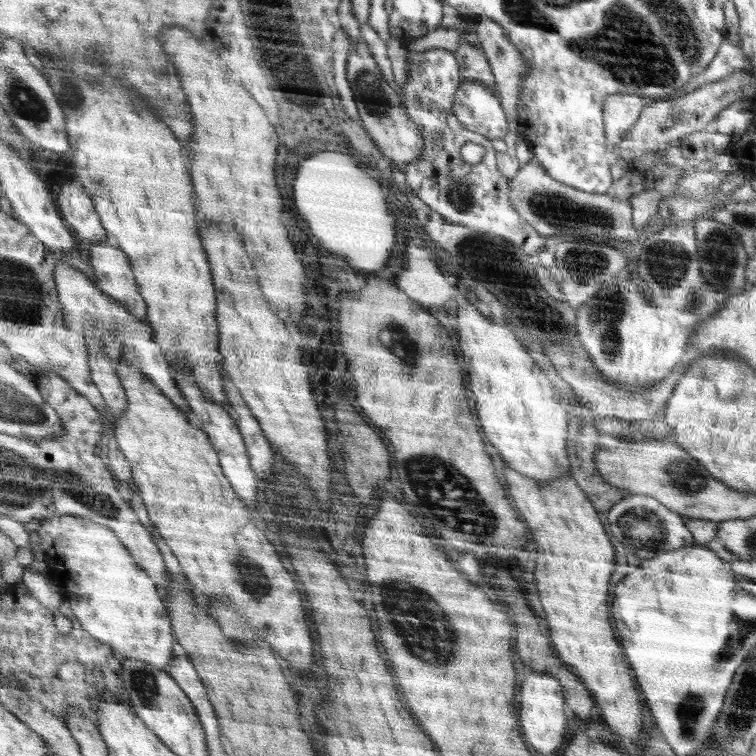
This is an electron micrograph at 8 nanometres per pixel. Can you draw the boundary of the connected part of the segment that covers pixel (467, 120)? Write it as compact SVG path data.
M462 81L455 95L454 110L462 128L490 140L504 138L508 131L500 96L478 81Z

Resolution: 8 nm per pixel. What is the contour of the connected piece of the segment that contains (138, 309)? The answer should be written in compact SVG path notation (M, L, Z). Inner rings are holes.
M111 237L98 245L92 244L91 266L98 278L98 286L111 297L118 299L139 319L148 322L149 307L132 269L130 258Z

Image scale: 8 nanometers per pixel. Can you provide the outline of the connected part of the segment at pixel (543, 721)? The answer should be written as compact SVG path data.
M533 671L520 686L520 720L524 720L524 736L528 736L528 744L538 752L552 754L566 742L566 714L564 714L564 695L562 682L548 673Z

